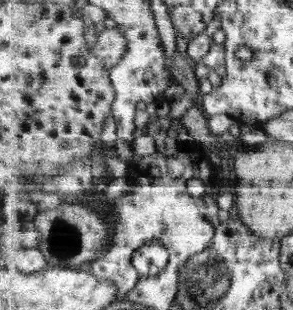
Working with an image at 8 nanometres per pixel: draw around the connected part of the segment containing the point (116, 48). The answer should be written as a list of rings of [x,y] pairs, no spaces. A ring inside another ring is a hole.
[[[116,28],[99,33],[92,52],[103,62],[105,68],[111,70],[127,55],[128,41]]]

